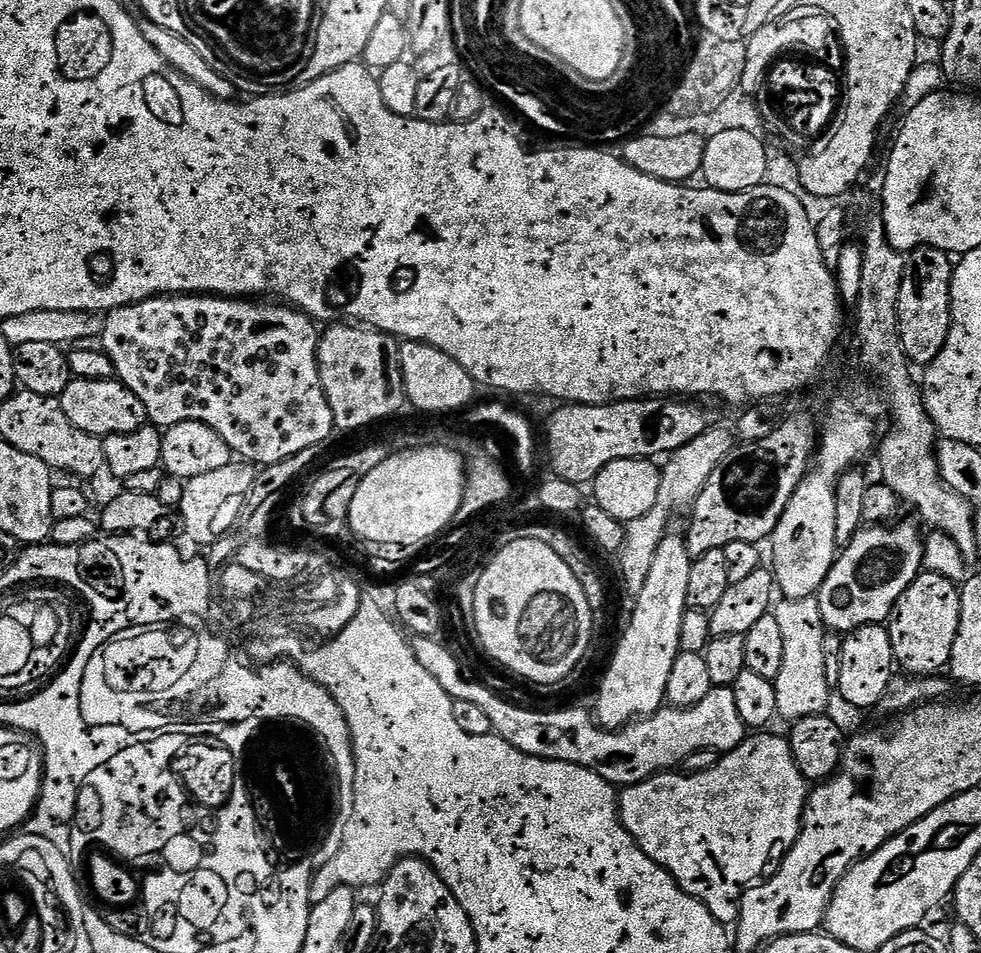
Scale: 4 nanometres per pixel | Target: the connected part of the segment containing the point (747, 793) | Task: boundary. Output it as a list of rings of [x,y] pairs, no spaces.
[[[768,734],[749,735],[744,743],[737,746],[733,752],[721,755],[718,766],[714,766],[710,770],[688,772],[687,774],[680,770],[661,772],[659,776],[651,776],[648,780],[643,780],[641,784],[627,785],[618,796],[620,821],[624,823],[626,830],[630,830],[634,842],[638,842],[638,846],[651,860],[658,862],[658,866],[665,868],[676,879],[676,884],[681,890],[693,896],[698,902],[702,902],[702,906],[706,906],[706,910],[710,910],[710,914],[714,914],[717,922],[725,926],[735,925],[736,921],[740,919],[739,903],[744,889],[753,887],[769,871],[768,863],[771,862],[775,852],[777,852],[777,857],[782,858],[792,849],[794,842],[800,836],[800,825],[804,822],[804,803],[808,800],[809,781],[805,780],[794,762],[791,743],[785,737],[783,740],[780,736],[764,735]]]

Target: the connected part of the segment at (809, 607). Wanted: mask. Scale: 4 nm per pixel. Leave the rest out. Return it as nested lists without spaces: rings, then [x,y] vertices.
[[[816,596],[798,600],[784,598],[775,605],[774,614],[778,618],[782,642],[786,642],[782,653],[782,670],[778,670],[778,678],[774,682],[778,694],[777,717],[781,721],[784,719],[795,722],[811,716],[825,715],[829,711],[828,699],[834,696],[834,690],[826,682],[826,629],[819,599]]]

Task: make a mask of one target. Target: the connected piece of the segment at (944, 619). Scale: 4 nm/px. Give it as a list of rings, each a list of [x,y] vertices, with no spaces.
[[[921,571],[916,581],[889,614],[886,627],[890,634],[890,646],[894,650],[895,667],[908,678],[936,678],[940,671],[952,662],[954,638],[958,638],[958,622],[962,614],[960,588],[946,577],[930,571]]]

